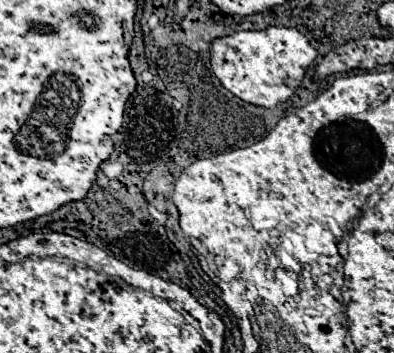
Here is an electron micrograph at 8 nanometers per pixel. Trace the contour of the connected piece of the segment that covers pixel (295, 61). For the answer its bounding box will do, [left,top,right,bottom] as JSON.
[212,26,318,108]

